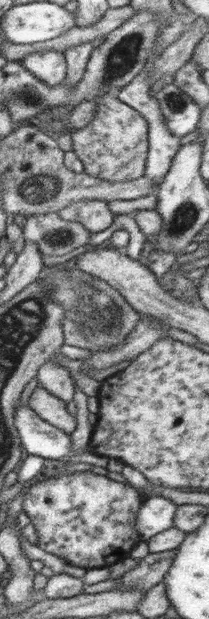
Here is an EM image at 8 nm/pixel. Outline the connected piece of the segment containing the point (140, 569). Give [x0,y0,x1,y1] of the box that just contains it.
[114,548,177,593]

